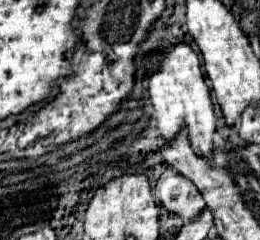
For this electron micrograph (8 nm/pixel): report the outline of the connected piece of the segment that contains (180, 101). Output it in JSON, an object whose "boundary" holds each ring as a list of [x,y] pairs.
{"boundary":[[[178,43],[174,47],[168,47],[160,53],[162,63],[156,73],[150,75],[150,99],[156,111],[158,119],[158,131],[160,137],[170,143],[182,129],[188,129],[188,139],[198,157],[212,159],[214,151],[214,131],[216,131],[216,115],[214,115],[214,105],[210,99],[208,85],[204,81],[202,69],[200,69],[200,59],[192,51],[190,45]]]}

